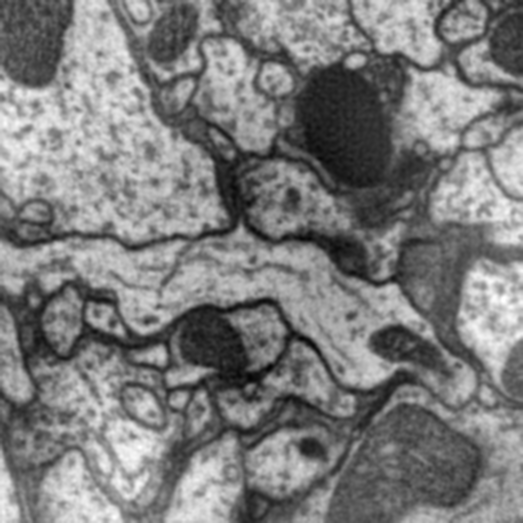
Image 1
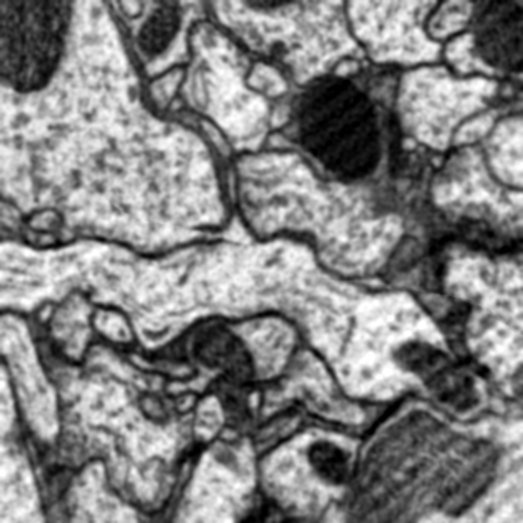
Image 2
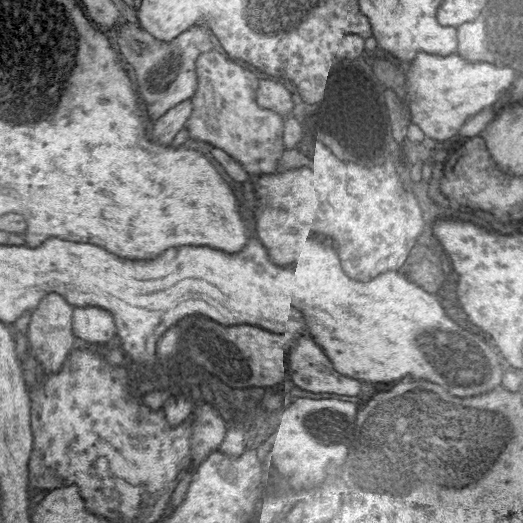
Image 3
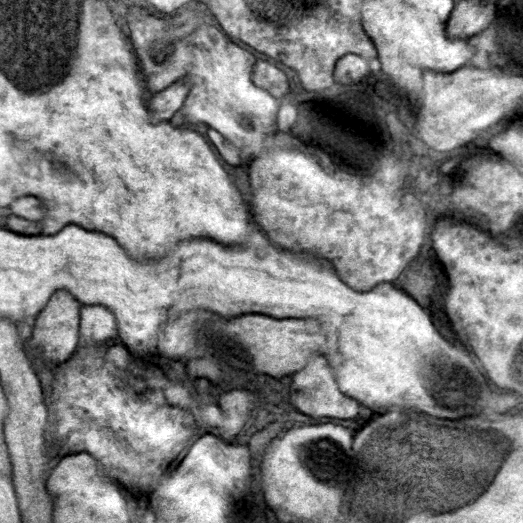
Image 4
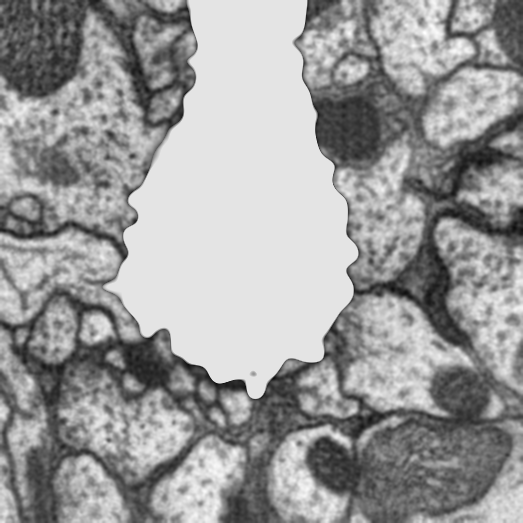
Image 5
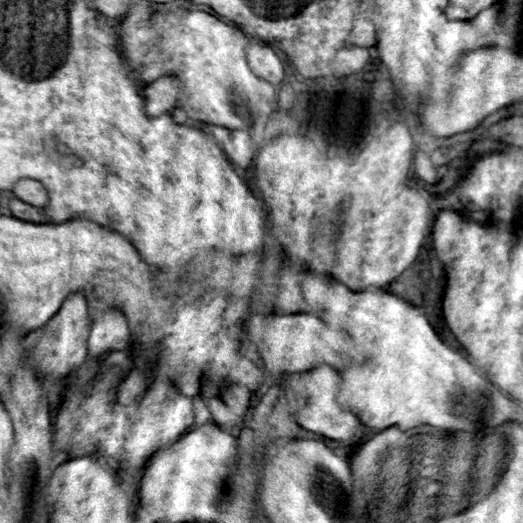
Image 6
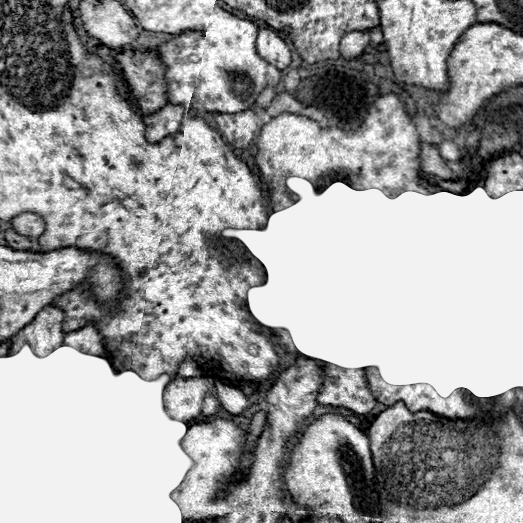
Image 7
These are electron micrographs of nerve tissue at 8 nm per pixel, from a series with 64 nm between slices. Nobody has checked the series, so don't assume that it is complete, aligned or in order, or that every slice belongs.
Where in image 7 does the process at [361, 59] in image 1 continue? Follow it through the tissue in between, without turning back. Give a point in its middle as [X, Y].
[351, 46]

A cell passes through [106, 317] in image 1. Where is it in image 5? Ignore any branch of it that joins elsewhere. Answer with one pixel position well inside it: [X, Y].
[97, 328]

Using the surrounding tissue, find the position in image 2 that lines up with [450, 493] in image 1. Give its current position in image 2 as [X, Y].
[453, 495]

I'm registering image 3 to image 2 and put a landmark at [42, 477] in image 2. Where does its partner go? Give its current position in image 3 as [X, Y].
[4, 500]

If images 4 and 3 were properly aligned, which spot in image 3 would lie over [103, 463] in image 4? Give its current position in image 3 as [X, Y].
[95, 496]

